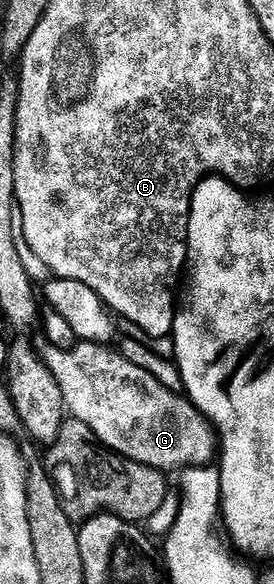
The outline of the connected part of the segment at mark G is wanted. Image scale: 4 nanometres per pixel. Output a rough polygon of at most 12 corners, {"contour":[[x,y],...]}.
{"contour":[[49,344],[67,413],[129,462],[217,457],[212,423],[123,353]]}

